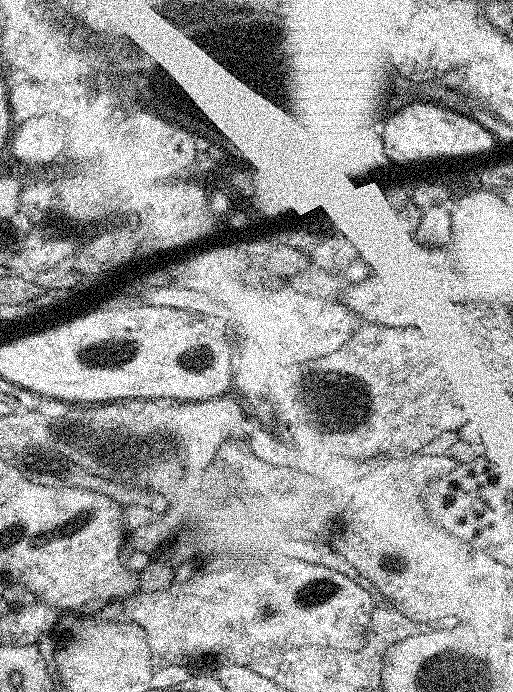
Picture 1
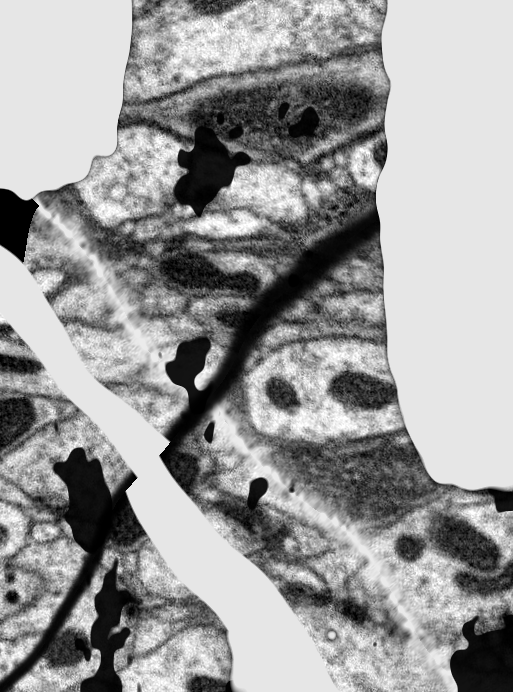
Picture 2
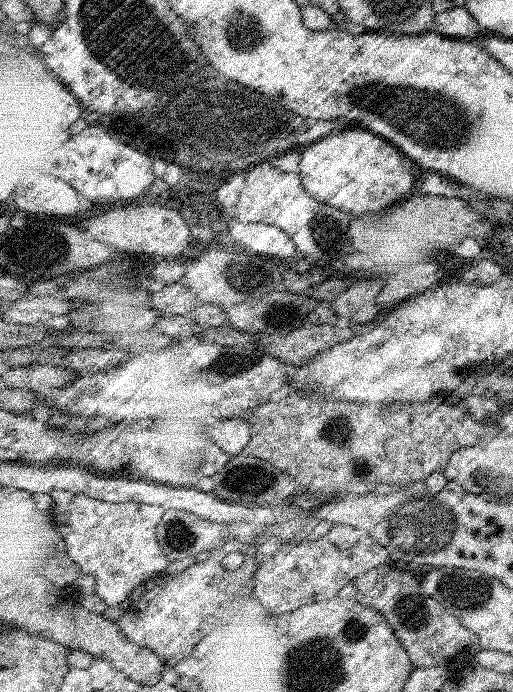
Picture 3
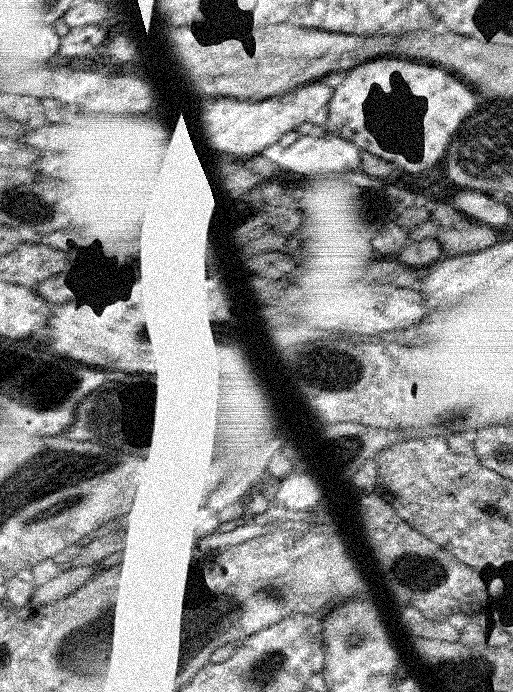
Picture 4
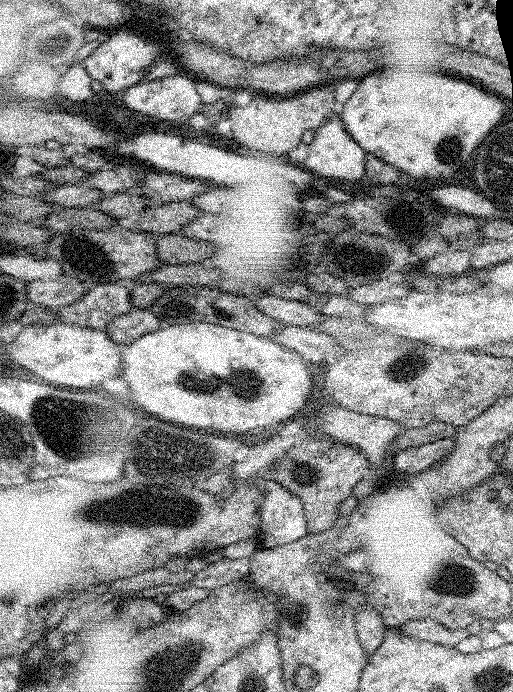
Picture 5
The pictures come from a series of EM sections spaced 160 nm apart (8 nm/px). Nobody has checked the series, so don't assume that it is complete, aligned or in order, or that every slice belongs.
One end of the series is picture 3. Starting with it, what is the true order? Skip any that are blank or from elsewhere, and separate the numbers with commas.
3, 1, 2, 4, 5

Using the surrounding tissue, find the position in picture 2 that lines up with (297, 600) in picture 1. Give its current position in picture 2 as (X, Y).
(184, 675)

